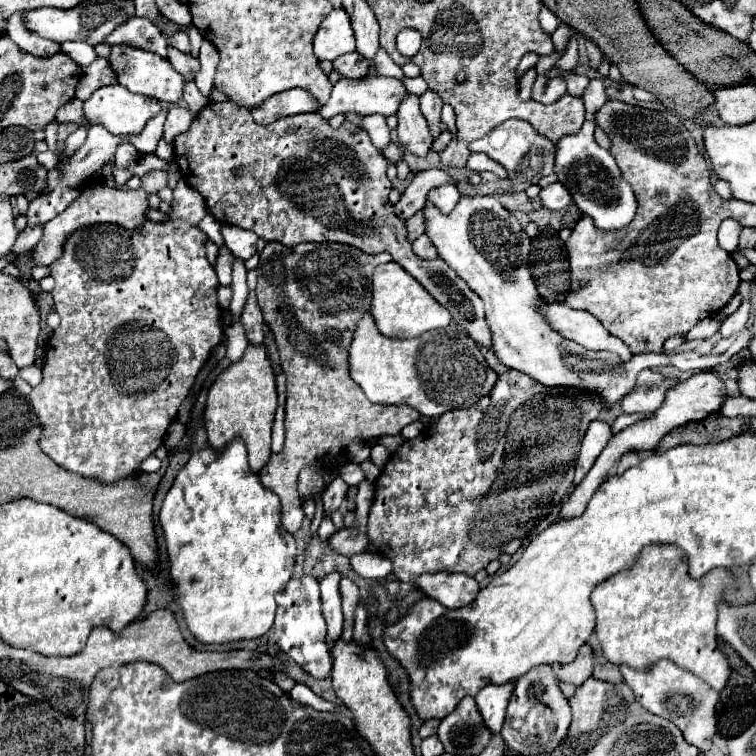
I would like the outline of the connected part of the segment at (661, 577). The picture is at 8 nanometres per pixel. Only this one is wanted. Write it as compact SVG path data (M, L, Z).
M649 545L641 557L621 573L601 581L597 589L591 593L591 601L597 613L597 627L595 633L603 647L603 655L615 665L629 665L635 669L645 669L659 659L671 659L679 667L695 673L697 677L705 679L713 689L721 691L729 679L729 661L717 647L717 603L725 601L727 587L737 587L737 581L731 571L717 569L709 571L701 579L689 577L689 565L685 555L675 545Z

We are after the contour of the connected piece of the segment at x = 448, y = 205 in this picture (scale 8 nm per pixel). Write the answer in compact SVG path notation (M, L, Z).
M449 183L449 185L433 187L429 191L427 199L431 199L437 205L437 209L441 209L441 213L451 213L455 209L457 201L461 199L461 193L459 193L459 189L453 183Z

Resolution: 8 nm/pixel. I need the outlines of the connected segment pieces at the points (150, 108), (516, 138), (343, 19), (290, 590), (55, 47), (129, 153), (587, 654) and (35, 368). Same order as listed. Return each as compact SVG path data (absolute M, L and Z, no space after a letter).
M107 85L99 87L85 103L83 103L83 117L89 125L103 125L113 135L139 135L145 127L145 123L155 117L161 111L159 101L153 101L153 97L141 97L137 93L129 93L123 85Z
M507 119L505 123L497 125L493 131L489 131L485 137L469 143L471 151L481 151L489 155L493 161L497 161L501 167L505 167L509 181L511 181L511 191L519 193L531 185L535 185L541 177L553 173L553 163L555 163L555 145L553 141L541 137L527 121L521 119Z
M333 9L313 37L313 53L319 61L335 61L339 55L351 51L355 51L355 35L349 15L345 9Z
M301 573L293 575L287 585L277 593L277 617L273 623L277 645L295 659L309 675L323 679L331 673L331 653L325 643L325 619L321 611L321 597L319 597L319 581L313 575Z
M15 13L13 17L9 17L9 27L7 27L7 35L17 43L17 47L29 55L35 57L51 57L55 53L61 51L59 43L53 43L49 39L43 39L31 31L25 29L23 21L21 21L23 13Z
M122 142L115 153L115 159L117 165L124 167L127 165L134 155L137 154L137 149L129 142Z
M583 645L573 663L553 665L553 671L565 683L573 683L575 687L583 685L593 675L593 649L589 645Z
M33 364L19 370L19 377L25 378L32 387L36 387L42 380L42 369L39 365Z

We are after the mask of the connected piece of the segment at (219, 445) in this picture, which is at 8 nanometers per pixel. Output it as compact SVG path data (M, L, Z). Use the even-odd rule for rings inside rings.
M249 345L245 357L239 363L233 363L229 369L225 369L209 391L205 407L205 427L209 435L209 445L215 451L223 451L225 445L235 437L243 439L249 453L249 465L253 473L259 473L259 469L271 457L271 427L275 407L275 375L267 359L265 347Z

